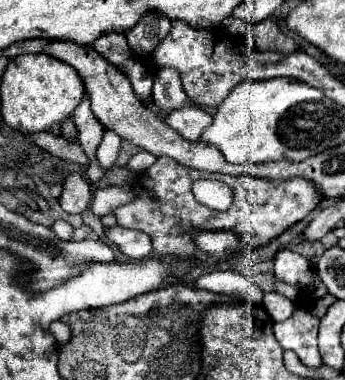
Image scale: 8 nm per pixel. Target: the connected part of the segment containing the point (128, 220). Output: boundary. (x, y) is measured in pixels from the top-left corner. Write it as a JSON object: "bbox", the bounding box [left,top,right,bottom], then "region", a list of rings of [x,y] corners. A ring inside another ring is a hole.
{"bbox":[117,158,325,262],"region":[[[157,158],[153,166],[149,166],[145,172],[141,172],[133,184],[135,200],[117,208],[117,224],[131,230],[141,230],[151,236],[153,240],[153,252],[151,258],[165,258],[165,256],[177,256],[177,258],[193,258],[195,262],[205,262],[209,256],[205,252],[197,252],[197,246],[193,240],[189,240],[189,232],[233,232],[241,240],[241,246],[245,252],[261,248],[281,236],[285,230],[289,230],[295,222],[303,220],[311,210],[315,210],[325,196],[317,192],[315,184],[309,184],[305,178],[293,178],[285,182],[273,182],[273,180],[261,180],[257,176],[227,176],[227,174],[211,174],[201,172],[189,166],[181,166],[173,158]],[[211,178],[221,180],[233,188],[233,204],[225,212],[211,210],[203,204],[199,204],[191,192],[191,186],[195,180]]]}

